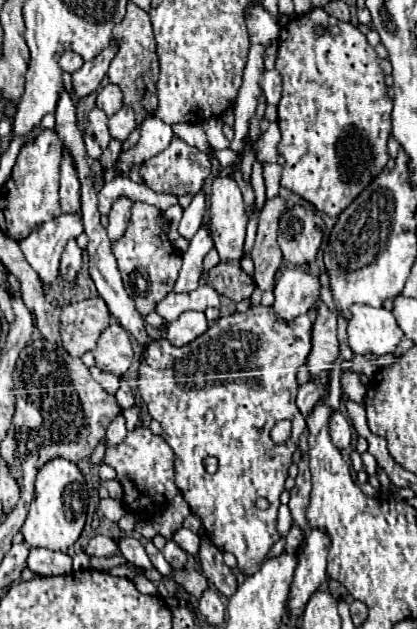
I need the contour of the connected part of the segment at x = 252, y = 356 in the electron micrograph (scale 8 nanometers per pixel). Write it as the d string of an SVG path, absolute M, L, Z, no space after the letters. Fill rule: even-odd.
M62 91L56 107L56 133L72 153L82 183L82 219L84 233L90 239L86 247L90 255L90 277L110 313L144 345L138 389L142 401L148 405L148 413L162 425L164 441L176 455L176 487L192 513L202 519L210 541L220 551L234 553L244 575L254 575L270 547L280 539L276 531L280 493L284 491L298 437L306 427L306 419L296 407L300 387L296 375L310 355L312 325L318 311L310 309L306 315L298 315L288 323L280 319L272 307L256 305L244 313L216 319L204 335L184 347L174 347L166 339L148 339L144 319L126 293L110 239L100 225L96 191L86 161L88 155L76 125L76 107L66 91ZM278 419L292 421L288 445L274 445L270 439L270 429ZM206 457L218 459L218 471L214 475L204 469ZM258 497L268 499L270 507L266 511L256 509L254 503Z

